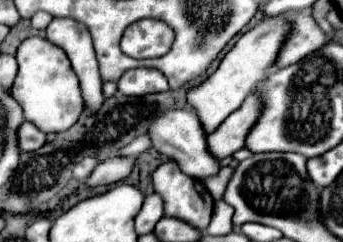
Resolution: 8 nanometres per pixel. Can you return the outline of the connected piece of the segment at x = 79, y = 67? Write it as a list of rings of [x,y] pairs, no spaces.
[[[54,18],[46,28],[46,38],[58,44],[68,54],[72,68],[80,80],[80,90],[86,110],[90,114],[98,112],[104,102],[102,80],[98,74],[96,56],[86,26],[70,18]]]

